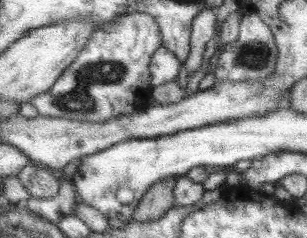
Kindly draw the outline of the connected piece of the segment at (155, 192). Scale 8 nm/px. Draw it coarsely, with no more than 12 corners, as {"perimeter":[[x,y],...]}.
{"perimeter":[[178,176],[154,185],[134,220],[150,222],[178,205]]}

